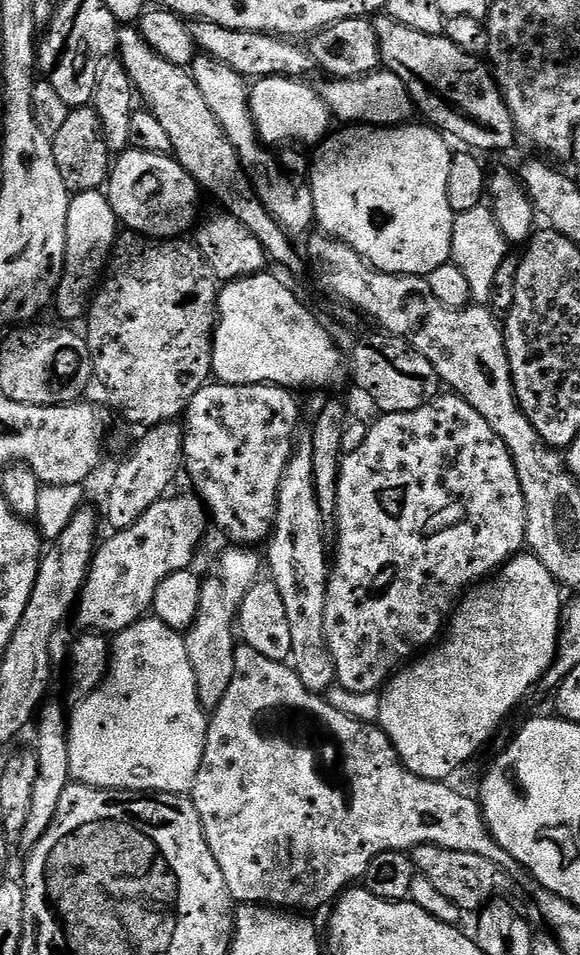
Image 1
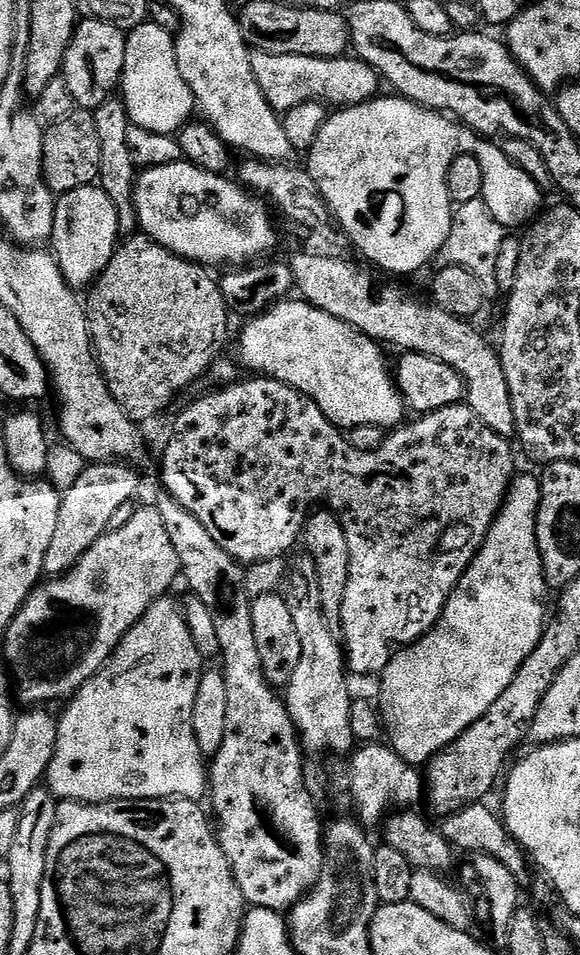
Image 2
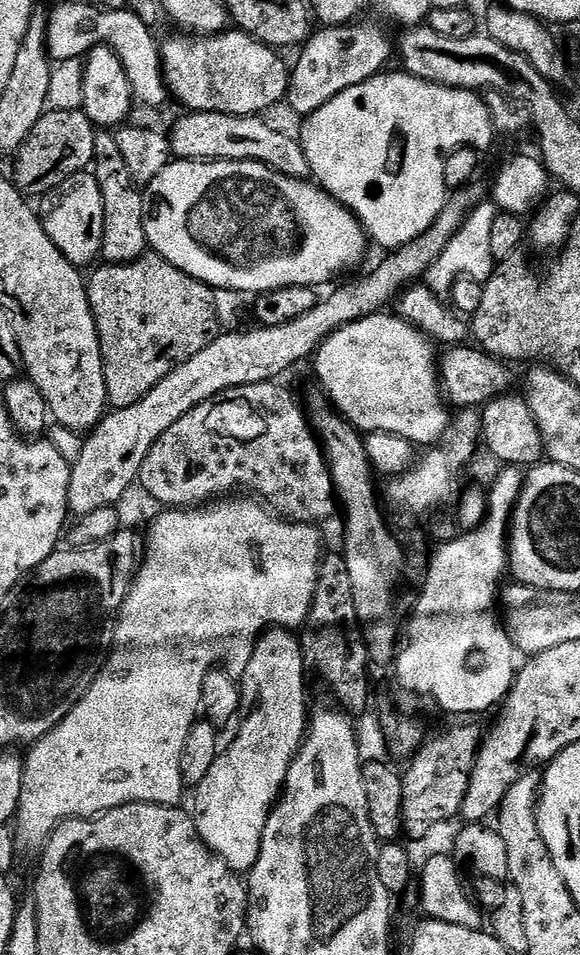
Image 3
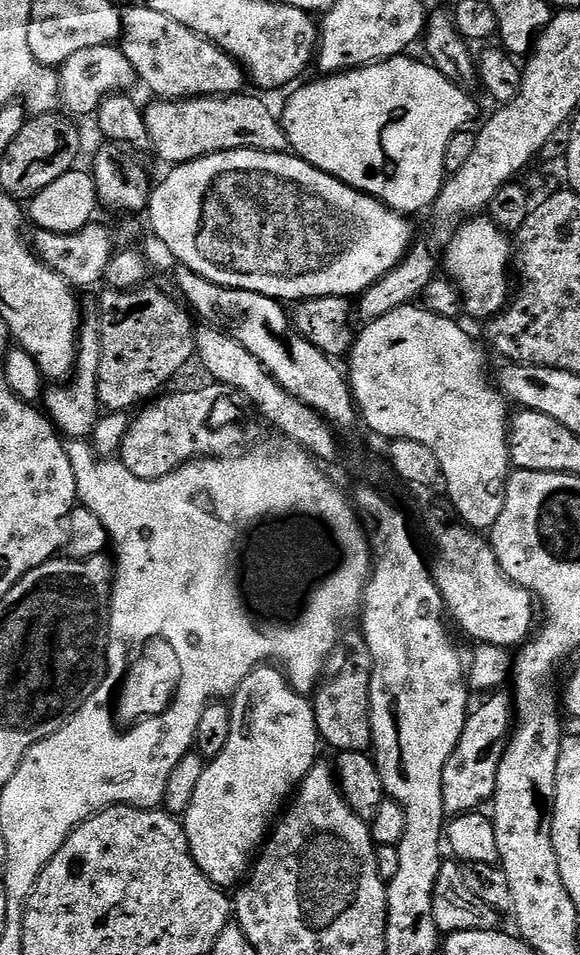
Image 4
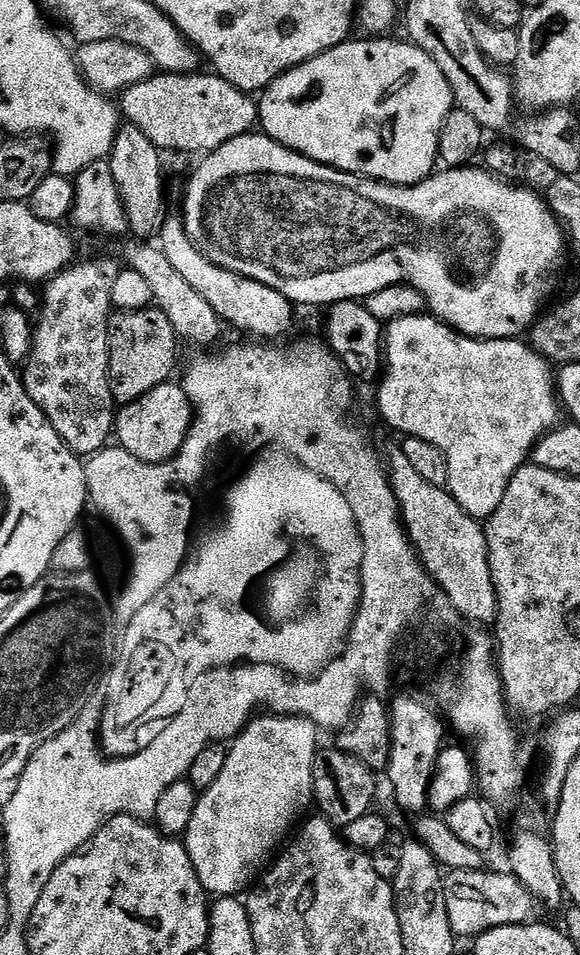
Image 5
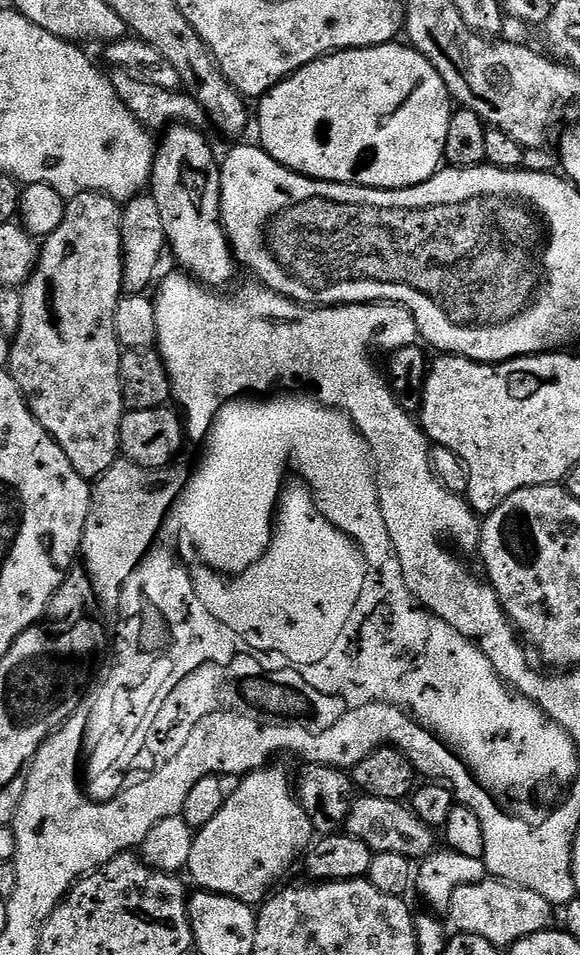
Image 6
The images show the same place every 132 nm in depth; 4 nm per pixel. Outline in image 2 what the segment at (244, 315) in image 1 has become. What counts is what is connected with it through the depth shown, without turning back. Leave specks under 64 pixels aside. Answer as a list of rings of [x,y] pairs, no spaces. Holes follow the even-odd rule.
[[[303,298],[282,299],[261,314],[251,317],[246,324],[248,325],[240,332],[239,363],[243,367],[245,364],[252,371],[249,373],[263,374],[283,384],[291,384],[303,396],[310,397],[337,428],[349,430],[348,428],[372,427],[392,430],[405,423],[406,403],[400,395],[400,389],[396,387],[390,360],[388,364],[384,357],[385,349],[357,328],[351,328],[346,322],[318,310]]]

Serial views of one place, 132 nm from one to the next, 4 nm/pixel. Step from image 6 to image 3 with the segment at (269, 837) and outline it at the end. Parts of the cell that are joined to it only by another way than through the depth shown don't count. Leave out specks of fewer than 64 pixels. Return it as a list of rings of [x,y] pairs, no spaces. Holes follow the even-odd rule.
[[[273,628],[265,632],[254,646],[254,654],[250,654],[250,662],[242,674],[240,685],[246,715],[239,721],[240,729],[237,730],[232,745],[229,748],[227,745],[221,751],[214,766],[210,766],[210,774],[206,774],[206,778],[202,778],[202,782],[194,788],[196,805],[190,808],[190,815],[196,822],[202,842],[237,874],[246,874],[257,864],[268,813],[276,807],[284,791],[288,771],[295,762],[300,747],[304,745],[304,737],[308,731],[310,707],[307,704],[308,688],[304,685],[306,657],[301,641],[292,636],[295,635],[291,631]]]

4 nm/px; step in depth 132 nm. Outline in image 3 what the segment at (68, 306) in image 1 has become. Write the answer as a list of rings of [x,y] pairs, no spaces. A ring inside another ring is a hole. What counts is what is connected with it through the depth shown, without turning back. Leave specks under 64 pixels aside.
[[[91,171],[74,174],[66,178],[66,182],[50,190],[39,201],[38,215],[44,223],[46,234],[50,234],[50,242],[54,242],[58,250],[62,250],[71,264],[85,266],[95,256],[99,257],[103,253],[106,210],[102,202],[102,190]]]

